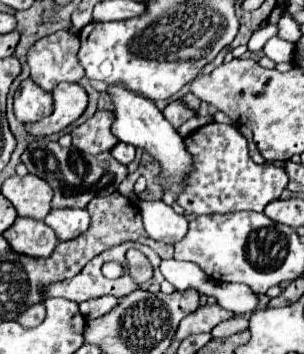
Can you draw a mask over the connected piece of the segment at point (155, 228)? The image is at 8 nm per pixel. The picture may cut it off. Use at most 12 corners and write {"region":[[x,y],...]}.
{"region":[[138,201],[146,233],[178,243],[188,219],[164,201]]}

